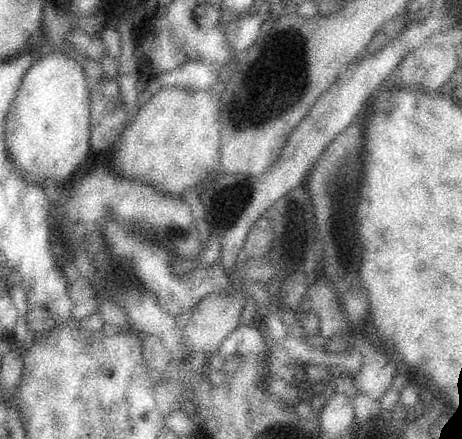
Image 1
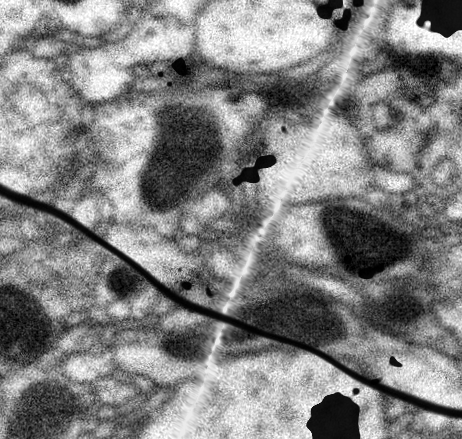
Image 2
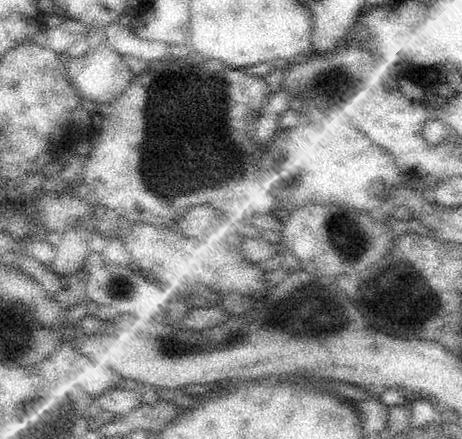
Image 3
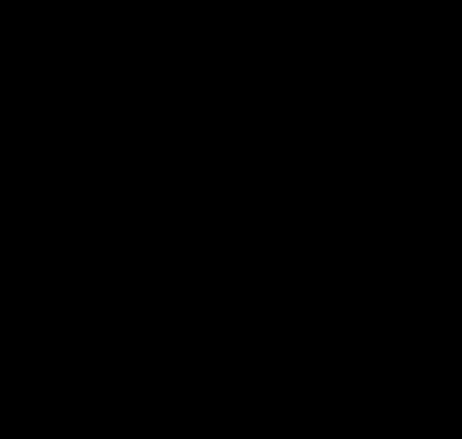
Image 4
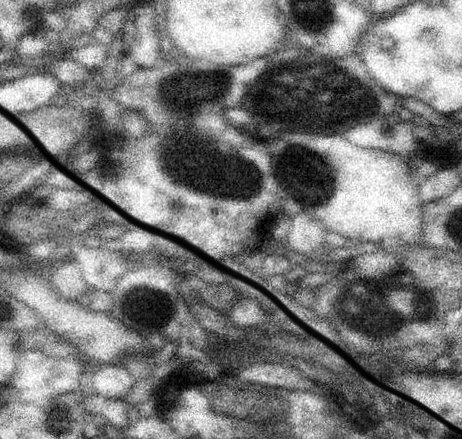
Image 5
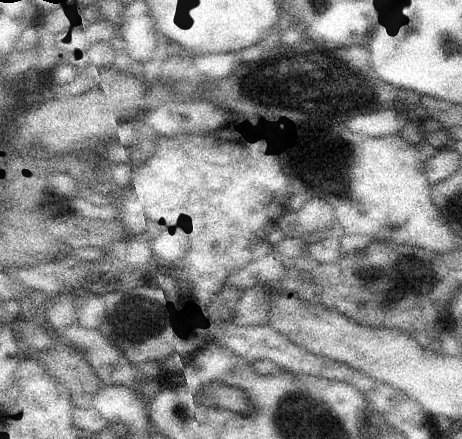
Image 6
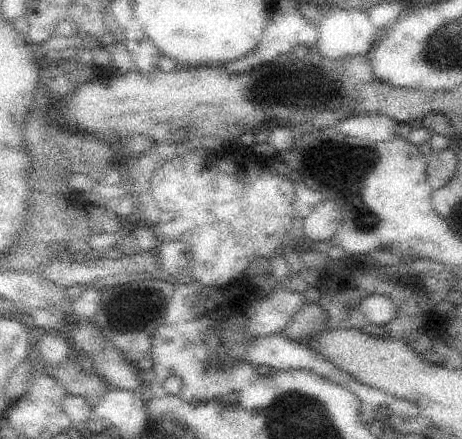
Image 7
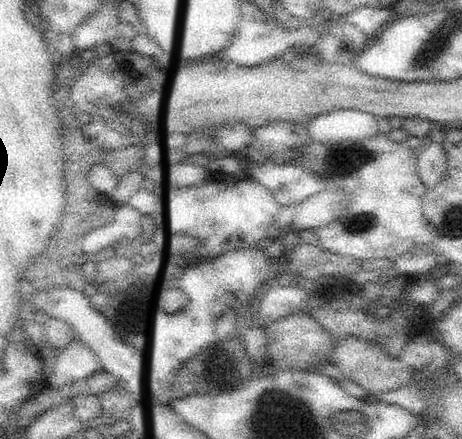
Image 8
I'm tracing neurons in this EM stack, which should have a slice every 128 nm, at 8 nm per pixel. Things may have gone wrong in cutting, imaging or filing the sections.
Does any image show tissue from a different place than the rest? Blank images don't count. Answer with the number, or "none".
none

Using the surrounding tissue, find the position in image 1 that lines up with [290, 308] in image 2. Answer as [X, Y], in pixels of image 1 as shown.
[327, 179]

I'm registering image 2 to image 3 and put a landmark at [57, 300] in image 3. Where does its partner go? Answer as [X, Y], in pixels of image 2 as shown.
[61, 295]

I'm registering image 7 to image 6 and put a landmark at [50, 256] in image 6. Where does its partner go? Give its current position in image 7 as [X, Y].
[48, 248]

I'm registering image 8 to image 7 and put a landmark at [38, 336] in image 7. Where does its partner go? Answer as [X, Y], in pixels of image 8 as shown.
[53, 338]

